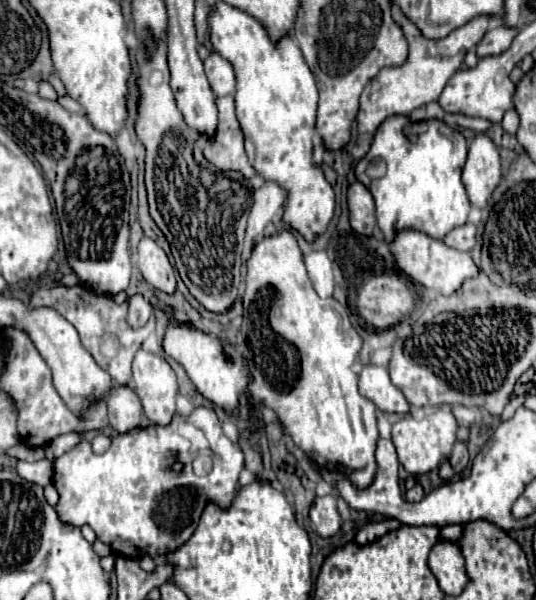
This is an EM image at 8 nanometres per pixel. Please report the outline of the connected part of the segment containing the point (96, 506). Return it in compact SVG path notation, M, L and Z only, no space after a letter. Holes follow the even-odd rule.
M197 407L189 417L175 415L173 421L165 427L161 425L149 425L149 427L135 427L131 433L119 433L111 439L111 447L103 455L95 455L91 451L91 443L83 439L75 449L67 451L53 463L55 475L53 475L53 485L59 491L59 503L57 503L57 513L59 517L69 523L69 525L91 525L91 529L97 533L97 537L107 543L115 555L121 557L131 557L139 559L145 553L149 557L163 557L167 551L177 549L181 543L185 543L191 533L195 531L201 511L207 501L217 503L219 507L227 509L231 505L231 499L237 489L239 473L243 469L243 453L237 443L233 443L221 429L221 423L215 415L213 409L207 407ZM181 421L193 423L201 433L205 433L205 439L211 441L211 451L205 451L205 457L211 457L205 475L197 473L193 463L199 457L199 449L193 449L191 439L183 437L179 433ZM181 461L185 467L175 473L171 469L171 463Z

